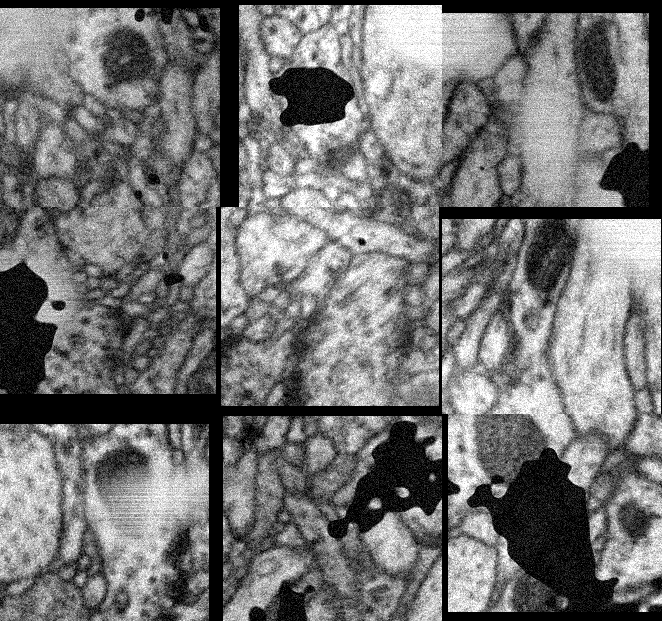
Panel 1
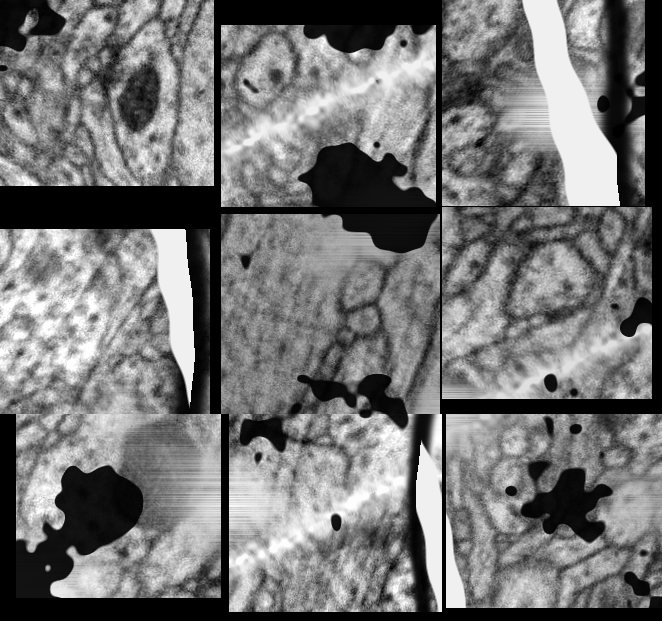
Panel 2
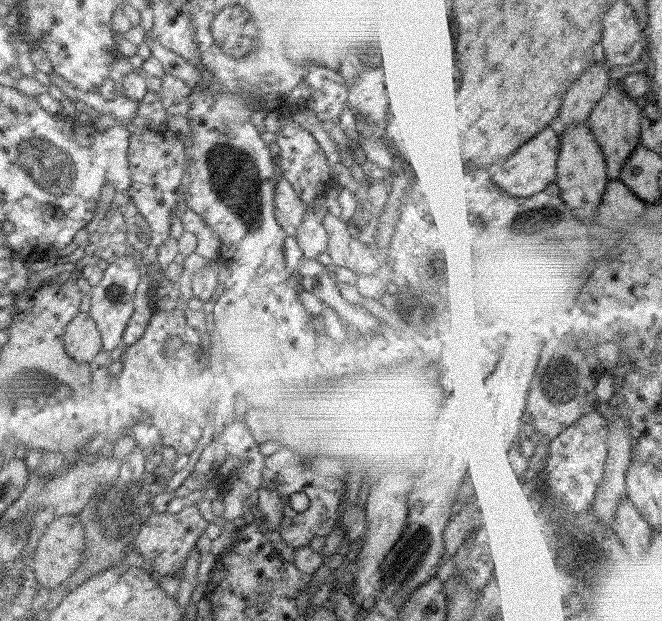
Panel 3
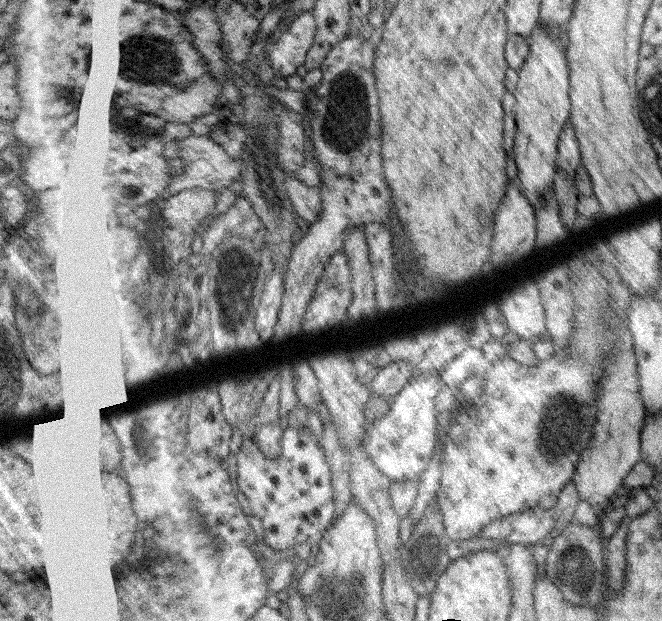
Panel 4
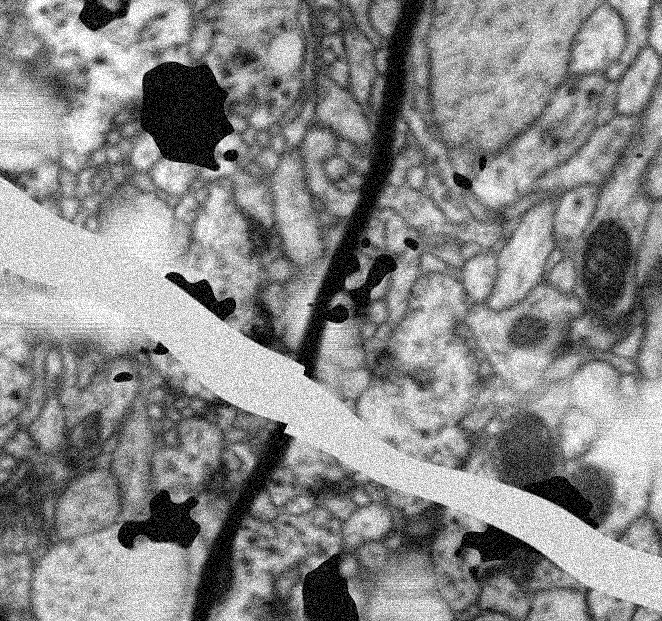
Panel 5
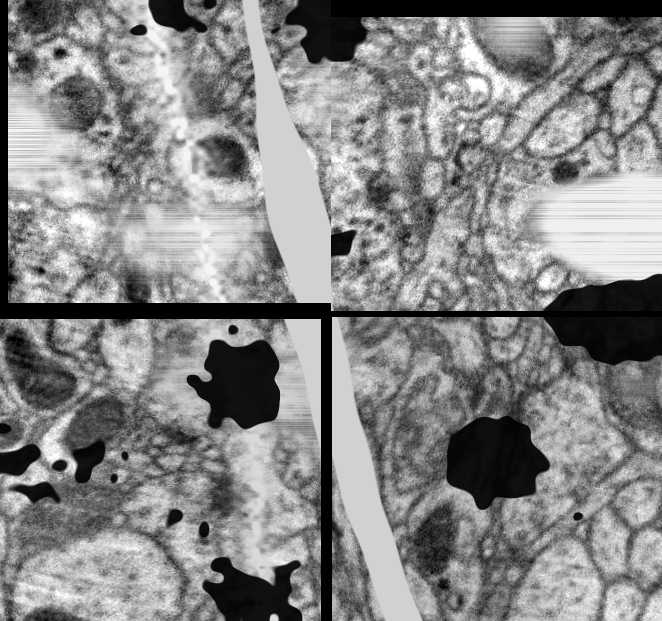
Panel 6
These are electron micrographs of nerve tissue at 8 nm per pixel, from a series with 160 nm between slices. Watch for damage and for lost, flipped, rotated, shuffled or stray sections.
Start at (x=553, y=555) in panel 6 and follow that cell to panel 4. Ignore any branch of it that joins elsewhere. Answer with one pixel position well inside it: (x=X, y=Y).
(x=469, y=612)

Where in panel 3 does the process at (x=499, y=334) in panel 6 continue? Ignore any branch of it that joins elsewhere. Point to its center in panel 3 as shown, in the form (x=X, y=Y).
(x=484, y=352)

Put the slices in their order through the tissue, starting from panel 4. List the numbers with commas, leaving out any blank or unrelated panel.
4, 2, 1, 5, 3, 6

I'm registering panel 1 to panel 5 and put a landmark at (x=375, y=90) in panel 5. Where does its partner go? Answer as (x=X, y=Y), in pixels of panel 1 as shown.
(x=270, y=54)

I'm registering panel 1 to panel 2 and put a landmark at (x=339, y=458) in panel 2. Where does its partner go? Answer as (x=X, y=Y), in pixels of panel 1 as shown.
(x=39, y=452)

